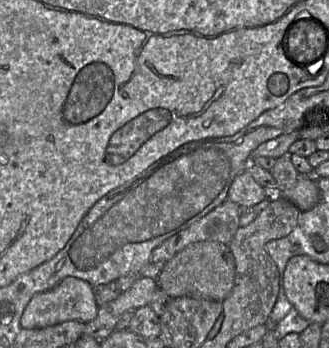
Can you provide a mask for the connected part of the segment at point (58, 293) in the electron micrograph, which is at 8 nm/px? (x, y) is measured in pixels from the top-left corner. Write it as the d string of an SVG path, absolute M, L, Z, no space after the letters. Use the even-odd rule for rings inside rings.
M66 277L51 290L37 293L31 298L24 309L20 325L23 329L38 329L71 320L86 324L97 316L98 309L93 294L93 286L87 281Z

